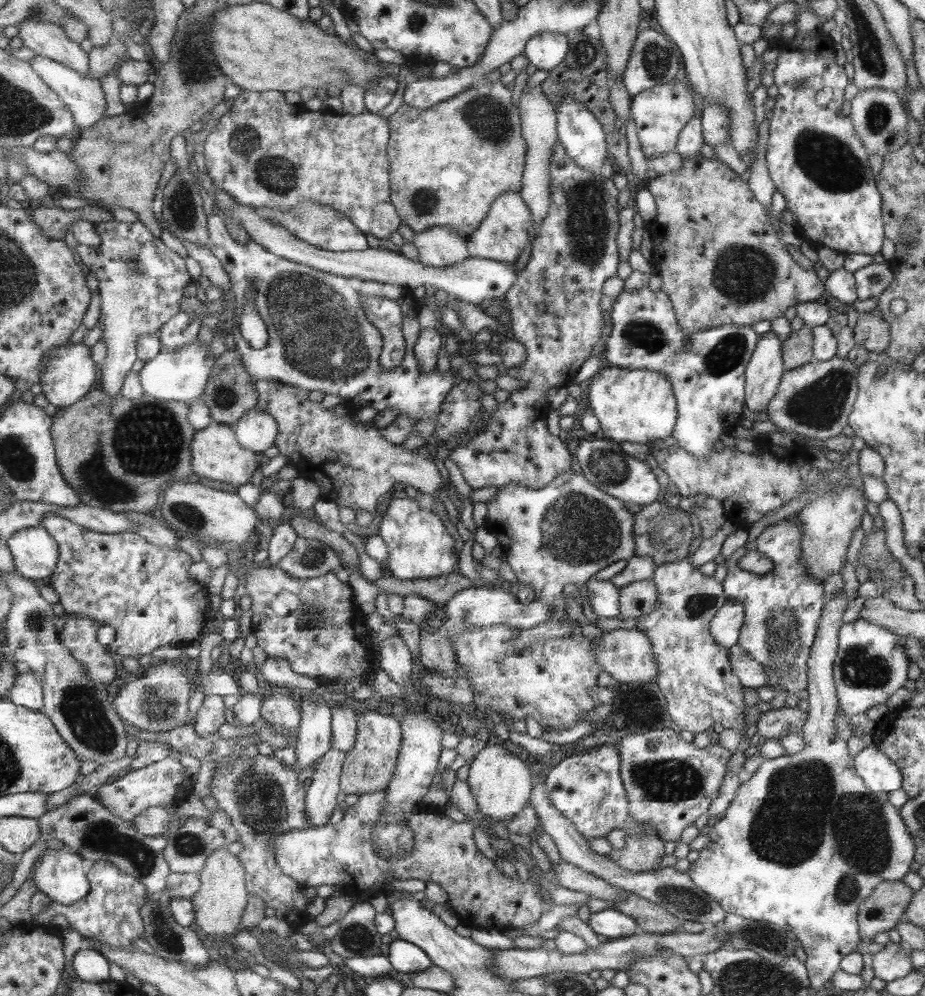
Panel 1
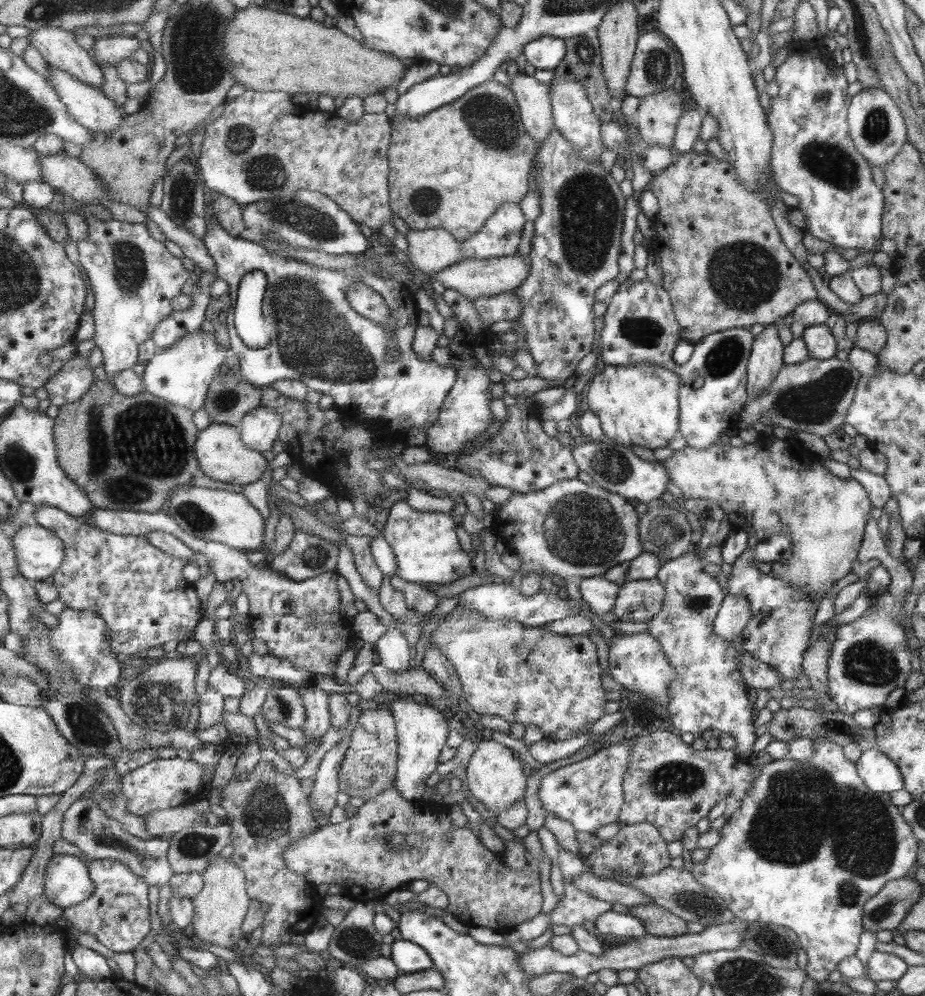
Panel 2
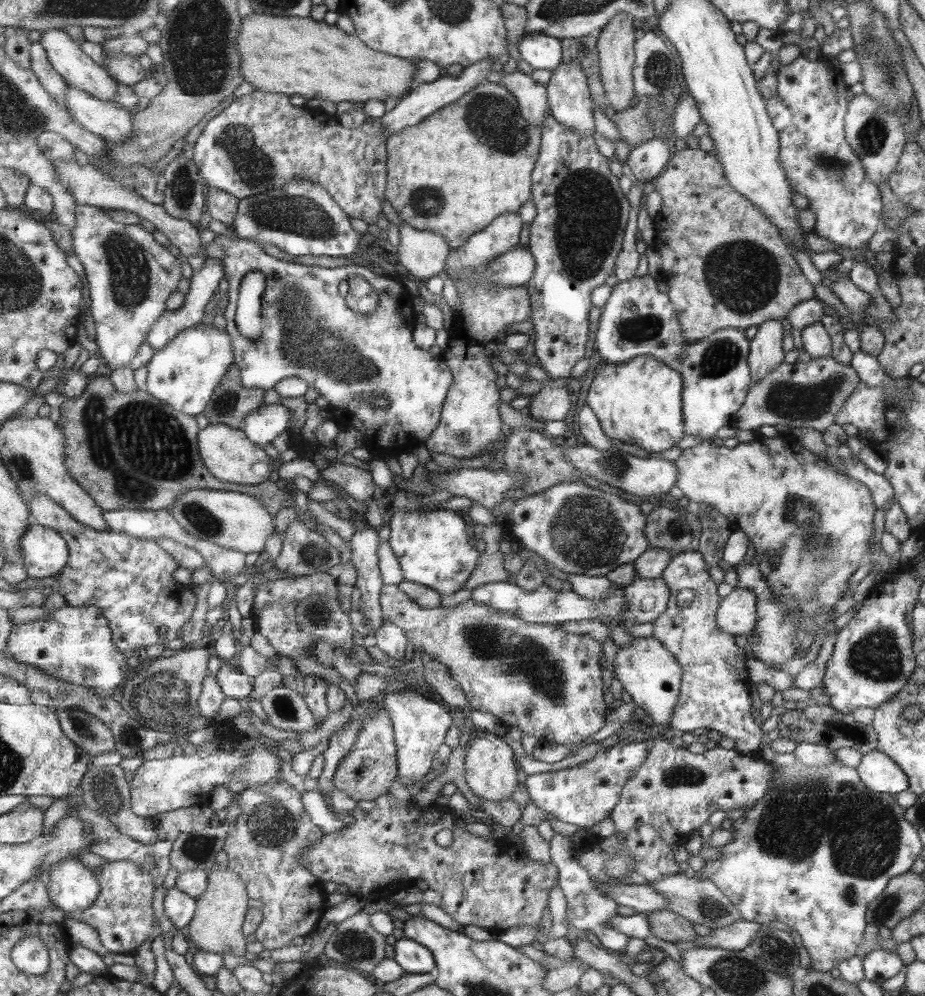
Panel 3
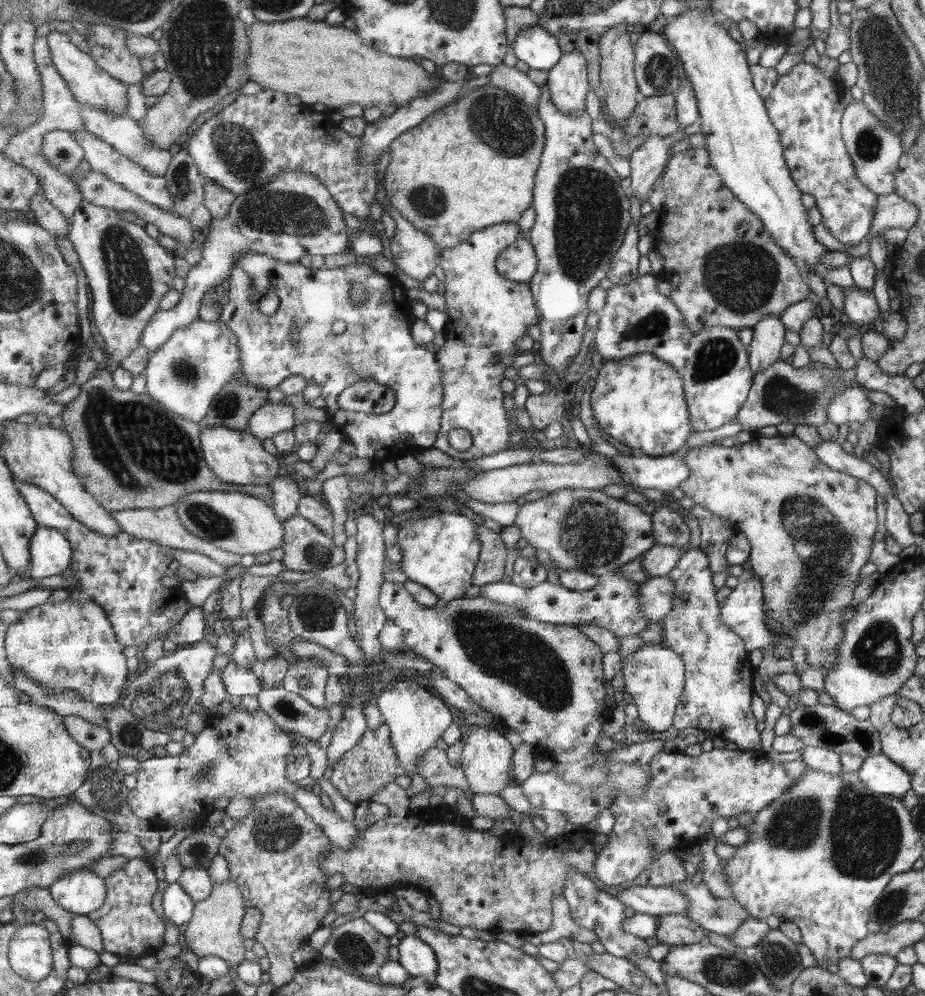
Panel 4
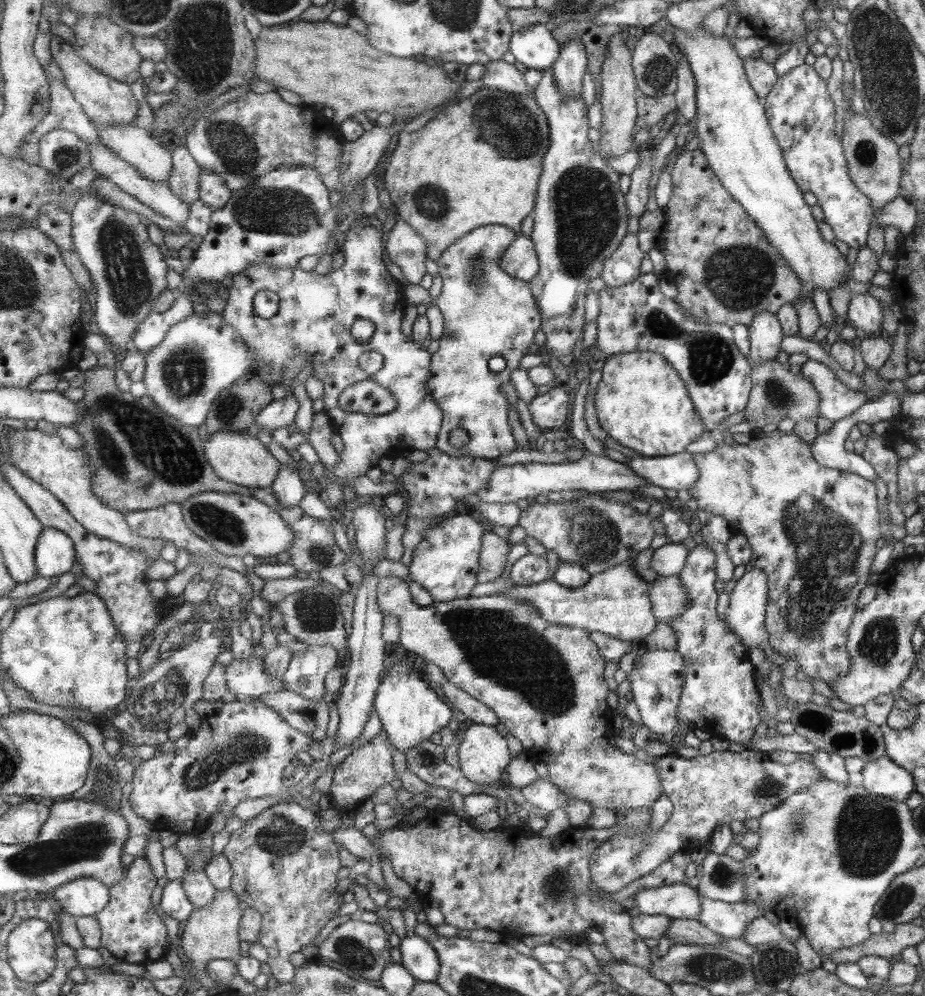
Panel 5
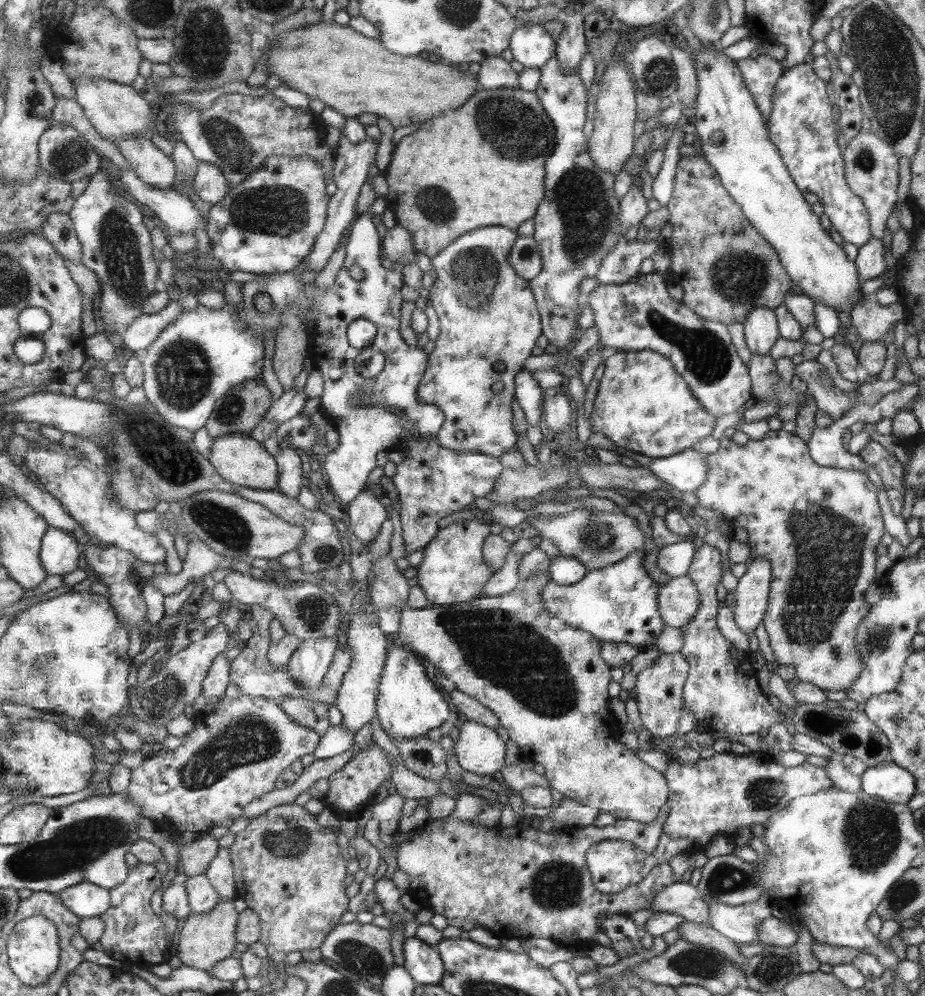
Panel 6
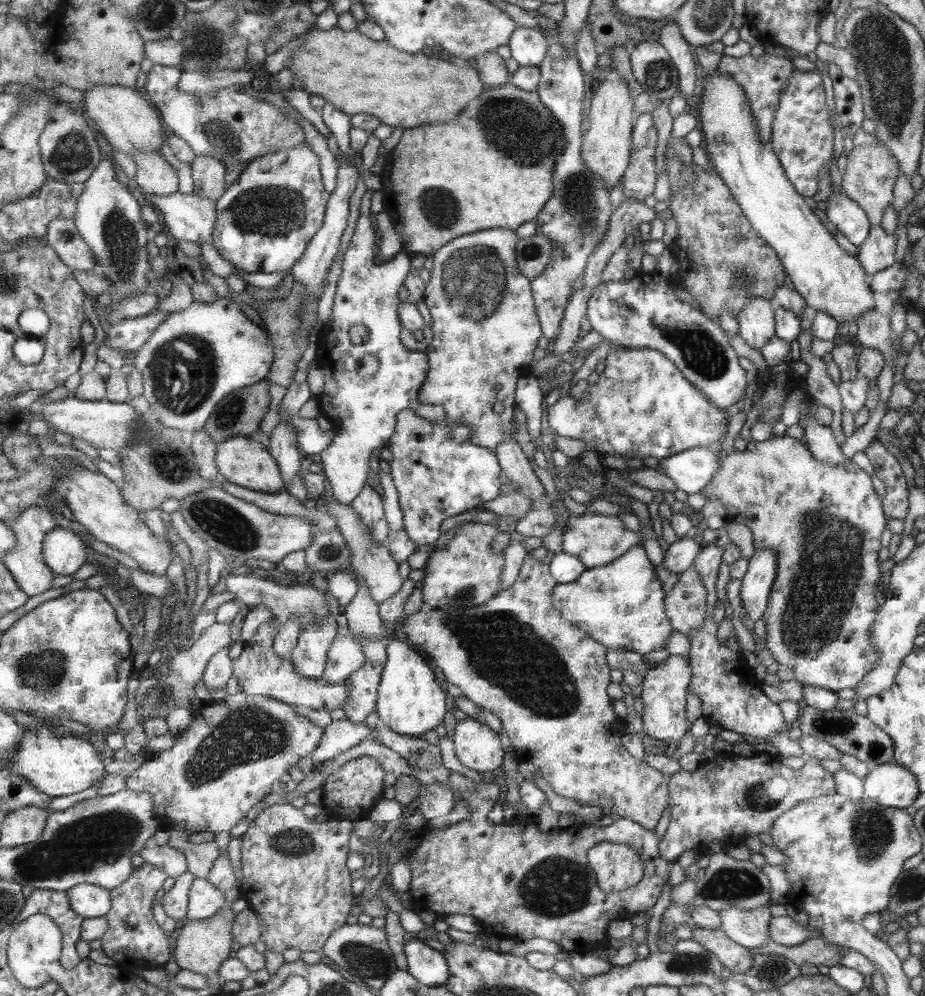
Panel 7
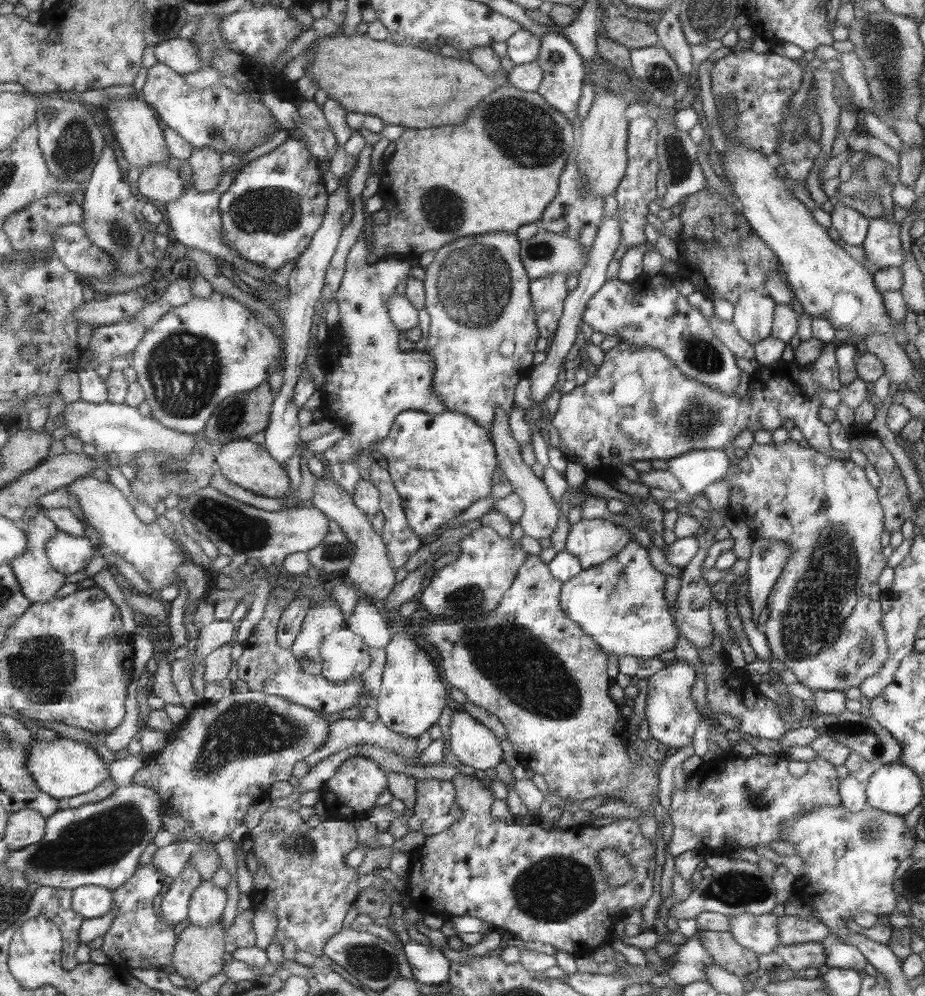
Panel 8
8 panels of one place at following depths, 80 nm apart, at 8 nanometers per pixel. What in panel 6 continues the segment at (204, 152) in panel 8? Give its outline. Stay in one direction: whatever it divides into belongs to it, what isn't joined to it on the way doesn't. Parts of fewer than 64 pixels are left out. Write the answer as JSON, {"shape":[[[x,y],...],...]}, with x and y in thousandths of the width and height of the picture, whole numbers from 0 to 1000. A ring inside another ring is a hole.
{"shape":[[[216,164],[212,175],[211,195],[219,202],[238,205],[248,195],[248,180],[242,176],[238,167],[234,165]]]}

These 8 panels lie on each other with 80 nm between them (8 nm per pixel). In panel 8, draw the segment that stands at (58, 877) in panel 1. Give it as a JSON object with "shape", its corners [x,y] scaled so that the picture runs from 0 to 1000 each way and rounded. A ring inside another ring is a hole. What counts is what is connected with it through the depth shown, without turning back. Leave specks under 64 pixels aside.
{"shape":[[[101,889],[83,891],[78,907],[92,923],[109,922],[123,912],[123,895]]]}

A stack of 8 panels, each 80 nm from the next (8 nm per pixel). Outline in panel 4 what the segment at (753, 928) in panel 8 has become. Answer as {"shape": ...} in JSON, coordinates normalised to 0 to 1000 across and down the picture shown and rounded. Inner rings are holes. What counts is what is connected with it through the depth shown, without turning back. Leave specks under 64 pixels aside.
{"shape":[[[738,883],[723,889],[741,901],[743,910],[739,919],[752,925],[761,934],[785,940],[810,921],[795,903],[771,900],[760,885],[748,888]]]}

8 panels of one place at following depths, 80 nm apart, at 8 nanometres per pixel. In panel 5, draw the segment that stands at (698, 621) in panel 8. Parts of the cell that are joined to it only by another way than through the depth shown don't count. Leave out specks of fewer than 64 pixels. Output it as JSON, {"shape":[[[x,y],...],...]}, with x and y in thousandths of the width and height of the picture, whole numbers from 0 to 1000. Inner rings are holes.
{"shape":[[[715,578],[707,581],[703,586],[702,597],[705,605],[705,614],[710,624],[723,627],[724,622],[735,617],[742,607],[742,596],[732,578]]]}

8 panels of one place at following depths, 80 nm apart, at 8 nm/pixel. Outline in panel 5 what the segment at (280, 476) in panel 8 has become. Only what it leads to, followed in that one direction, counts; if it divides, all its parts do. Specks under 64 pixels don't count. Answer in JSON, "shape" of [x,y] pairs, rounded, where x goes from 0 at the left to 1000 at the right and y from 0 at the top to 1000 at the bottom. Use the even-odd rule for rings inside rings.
{"shape":[[[237,433],[232,436],[226,436],[221,450],[225,463],[241,482],[274,492],[289,489],[294,490],[306,469],[304,464],[297,461],[297,458],[291,454],[289,449],[282,446],[282,442],[276,439],[272,433],[261,435]]]}

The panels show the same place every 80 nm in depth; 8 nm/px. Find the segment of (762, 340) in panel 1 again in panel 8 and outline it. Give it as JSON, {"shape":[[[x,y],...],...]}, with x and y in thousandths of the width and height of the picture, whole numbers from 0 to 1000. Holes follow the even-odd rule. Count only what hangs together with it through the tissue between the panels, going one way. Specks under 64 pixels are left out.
{"shape":[[[819,291],[803,292],[798,303],[792,305],[791,326],[797,330],[798,336],[813,348],[822,341],[835,335],[835,317],[838,315],[839,304],[834,298]]]}

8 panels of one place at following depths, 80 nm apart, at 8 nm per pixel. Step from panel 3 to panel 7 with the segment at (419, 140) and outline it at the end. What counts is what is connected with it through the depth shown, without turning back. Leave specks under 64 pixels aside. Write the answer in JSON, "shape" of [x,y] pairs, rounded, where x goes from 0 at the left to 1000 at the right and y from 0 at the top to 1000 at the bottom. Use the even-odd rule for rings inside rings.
{"shape":[[[551,83],[524,90],[524,96],[520,96],[518,100],[511,100],[511,104],[507,104],[507,108],[503,108],[503,112],[498,112],[498,116],[494,116],[490,122],[485,122],[485,124],[462,124],[455,129],[437,132],[429,142],[429,147],[423,151],[424,157],[419,162],[422,178],[414,181],[416,188],[412,186],[410,191],[415,196],[416,208],[414,211],[423,217],[425,227],[434,236],[437,251],[444,255],[453,253],[456,256],[468,258],[472,252],[477,251],[477,248],[484,246],[494,238],[509,235],[509,233],[518,233],[518,231],[549,229],[556,232],[565,223],[577,221],[591,201],[596,199],[598,169],[600,169],[600,163],[605,159],[606,153],[610,152],[611,144],[609,126],[597,115],[597,112],[594,112],[592,108],[589,108],[588,104],[585,104],[584,97],[578,91],[566,92]]]}

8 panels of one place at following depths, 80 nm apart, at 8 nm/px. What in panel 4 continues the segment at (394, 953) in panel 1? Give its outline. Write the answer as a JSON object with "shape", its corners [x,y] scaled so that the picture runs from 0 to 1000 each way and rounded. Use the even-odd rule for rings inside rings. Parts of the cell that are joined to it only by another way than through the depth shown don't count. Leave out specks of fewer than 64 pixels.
{"shape":[[[452,940],[437,941],[431,949],[432,968],[444,981],[452,983],[469,983],[474,978],[475,966],[471,956]]]}

